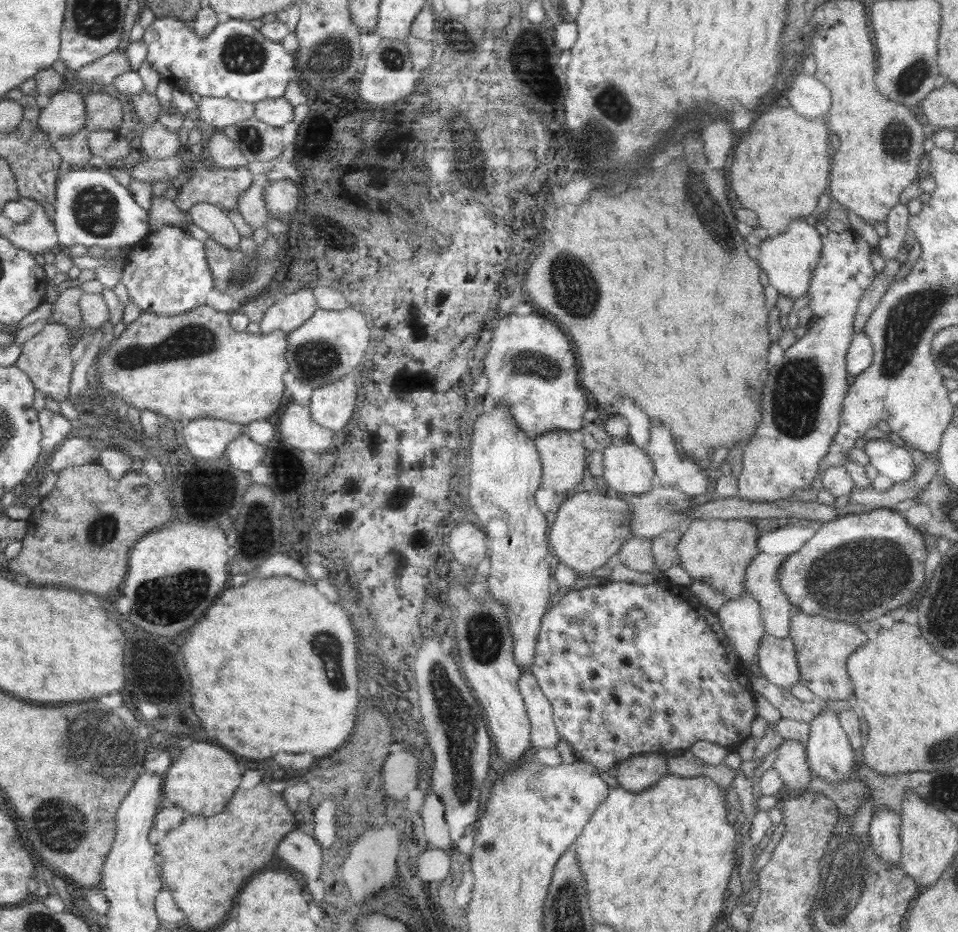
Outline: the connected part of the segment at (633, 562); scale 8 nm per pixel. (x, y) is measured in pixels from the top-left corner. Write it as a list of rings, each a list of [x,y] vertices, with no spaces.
[[[629,537],[619,548],[616,560],[638,572],[656,570],[651,542],[652,538]]]

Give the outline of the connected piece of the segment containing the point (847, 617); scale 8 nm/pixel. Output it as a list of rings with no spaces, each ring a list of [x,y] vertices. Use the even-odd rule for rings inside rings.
[[[892,508],[850,513],[824,522],[820,529],[814,533],[814,536],[798,552],[794,551],[788,554],[779,572],[779,583],[784,594],[788,597],[789,603],[792,606],[796,606],[799,611],[854,625],[858,620],[874,620],[884,614],[888,614],[890,610],[894,610],[903,604],[908,604],[914,598],[914,594],[917,594],[923,586],[925,579],[924,562],[927,559],[927,553],[922,533],[911,524],[908,524],[908,521],[900,513],[894,512]]]

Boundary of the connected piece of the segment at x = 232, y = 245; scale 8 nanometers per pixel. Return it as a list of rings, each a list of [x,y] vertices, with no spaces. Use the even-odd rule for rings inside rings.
[[[198,203],[189,212],[191,223],[208,233],[209,238],[216,240],[230,251],[239,248],[241,237],[234,224],[220,208],[210,203]]]

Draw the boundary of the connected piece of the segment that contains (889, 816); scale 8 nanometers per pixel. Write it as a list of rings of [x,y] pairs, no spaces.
[[[888,807],[874,810],[871,818],[869,835],[876,854],[889,867],[900,867],[902,820],[898,813]]]

